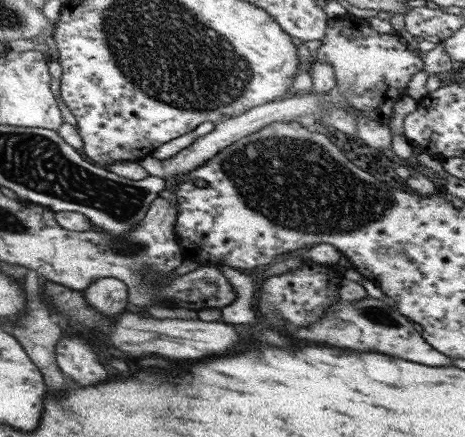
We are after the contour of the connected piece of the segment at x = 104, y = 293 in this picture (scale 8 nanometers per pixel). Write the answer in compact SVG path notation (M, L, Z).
M116 279L94 280L83 290L83 295L92 310L106 316L108 320L126 311L126 304L129 303L125 283Z

